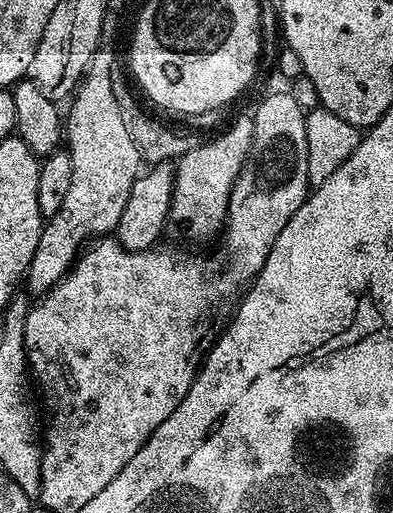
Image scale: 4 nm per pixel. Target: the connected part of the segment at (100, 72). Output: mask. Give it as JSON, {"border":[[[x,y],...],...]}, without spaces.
{"border":[[[106,49],[99,50],[73,96],[70,116],[65,116],[64,143],[72,157],[72,186],[64,197],[64,205],[45,220],[36,253],[26,271],[25,286],[30,286],[35,296],[45,295],[68,274],[83,250],[82,243],[109,236],[117,228],[128,193],[132,193],[132,185],[140,174],[140,156],[136,145],[132,145],[132,137],[128,137],[128,129],[124,129],[120,105],[116,105],[116,96],[112,94],[111,75],[110,55]]]}

